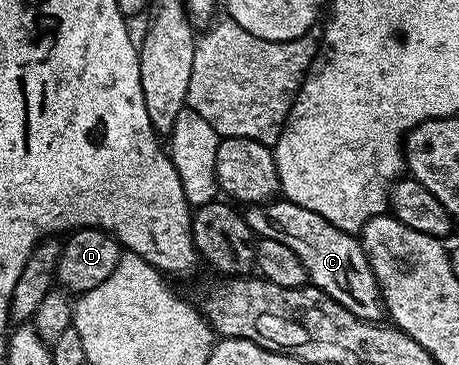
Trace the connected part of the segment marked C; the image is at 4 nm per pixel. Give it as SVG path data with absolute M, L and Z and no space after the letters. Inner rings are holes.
M282 198L265 204L246 205L242 218L256 237L285 242L285 246L289 246L289 250L301 258L308 281L345 306L345 310L357 314L357 318L362 320L379 322L384 319L385 309L379 294L379 283L375 281L358 235L341 230L325 222L321 214L313 214L313 210L305 210L305 206L297 206L292 200Z

